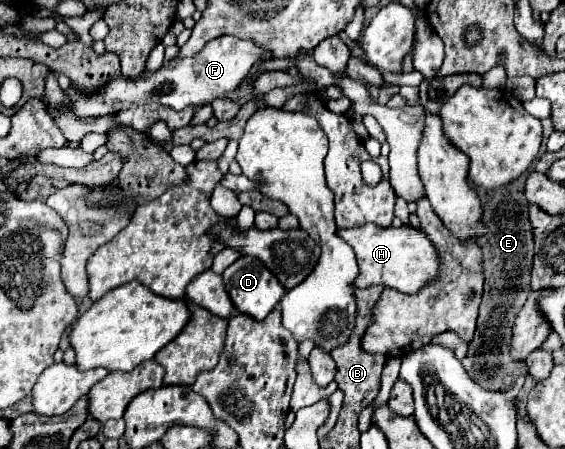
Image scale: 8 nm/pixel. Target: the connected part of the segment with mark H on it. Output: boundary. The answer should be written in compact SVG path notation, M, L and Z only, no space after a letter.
M364 224L358 228L344 228L336 232L344 242L348 242L358 258L360 274L354 280L356 288L370 288L370 286L386 286L394 288L402 294L414 294L424 284L428 284L438 274L438 254L426 234L414 228L382 228L376 224Z

